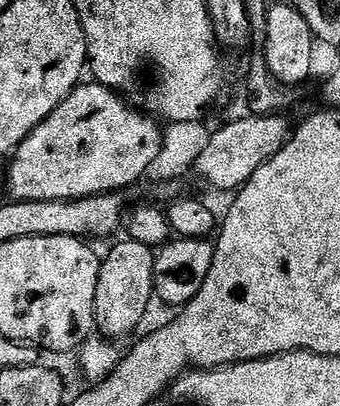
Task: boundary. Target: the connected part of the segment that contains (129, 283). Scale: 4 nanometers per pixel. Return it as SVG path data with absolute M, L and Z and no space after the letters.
M123 238L107 257L102 257L95 295L95 326L100 337L119 342L122 336L138 330L155 296L153 270L156 255L156 249L147 244Z

